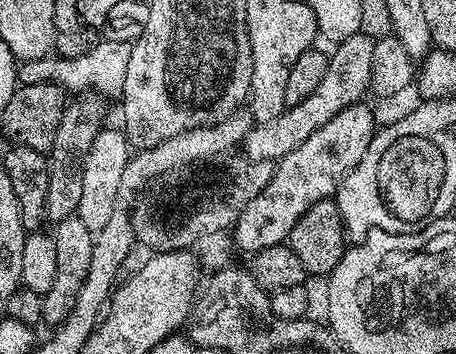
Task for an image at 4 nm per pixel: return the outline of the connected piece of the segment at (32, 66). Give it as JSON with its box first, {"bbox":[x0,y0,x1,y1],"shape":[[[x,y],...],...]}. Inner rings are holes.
{"bbox":[17,39,133,99],"shape":[[[102,39],[91,47],[91,51],[87,51],[83,55],[74,57],[50,55],[43,59],[20,62],[17,66],[17,79],[22,85],[51,83],[73,95],[92,91],[100,93],[106,99],[112,99],[112,97],[117,99],[120,98],[123,83],[127,79],[127,63],[131,59],[132,50],[133,47],[130,43]]]}

